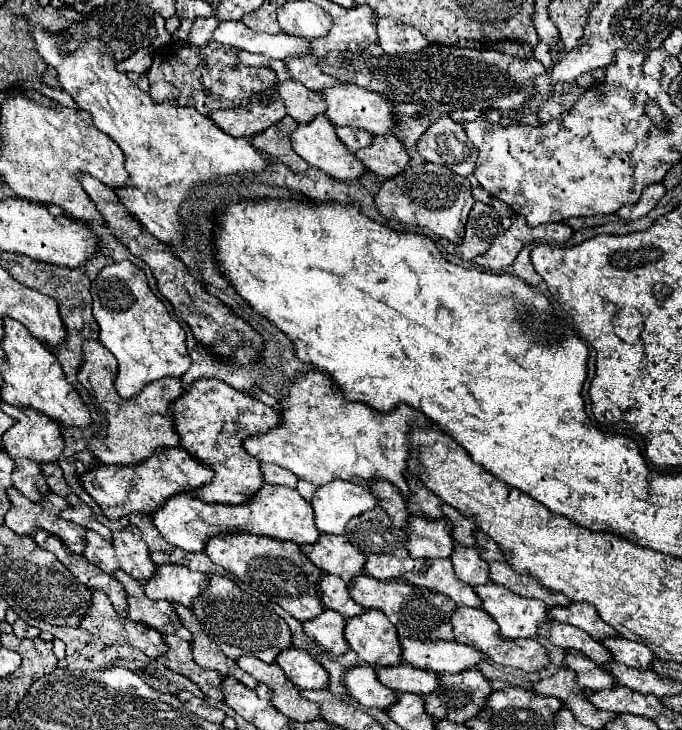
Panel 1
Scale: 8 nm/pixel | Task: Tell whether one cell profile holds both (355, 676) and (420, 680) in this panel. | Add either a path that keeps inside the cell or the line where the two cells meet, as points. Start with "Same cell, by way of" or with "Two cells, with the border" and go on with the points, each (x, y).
Two cells, with the border (373, 666), (373, 668), (376, 670), (378, 681), (380, 681), (382, 685), (388, 687), (388, 689), (392, 689), (392, 691), (395, 691), (397, 694)

